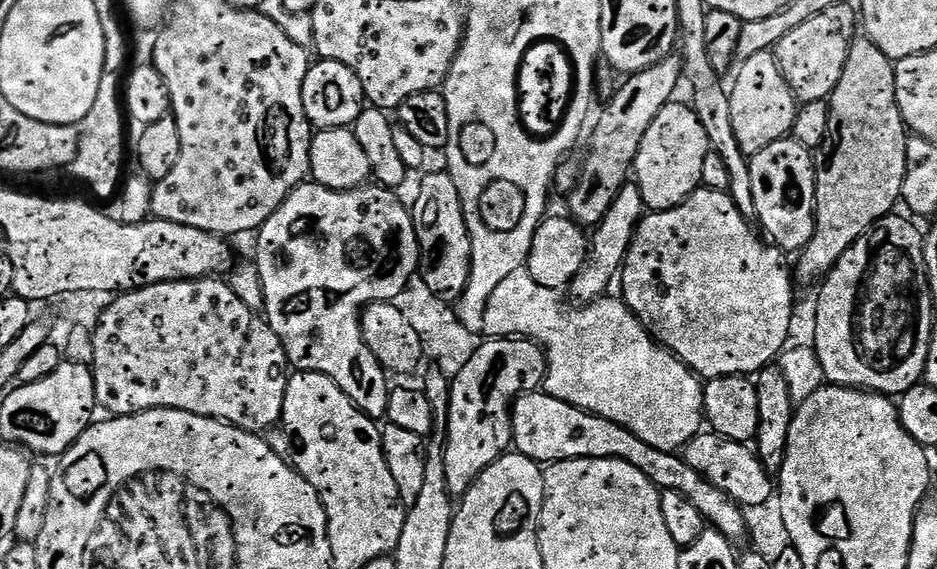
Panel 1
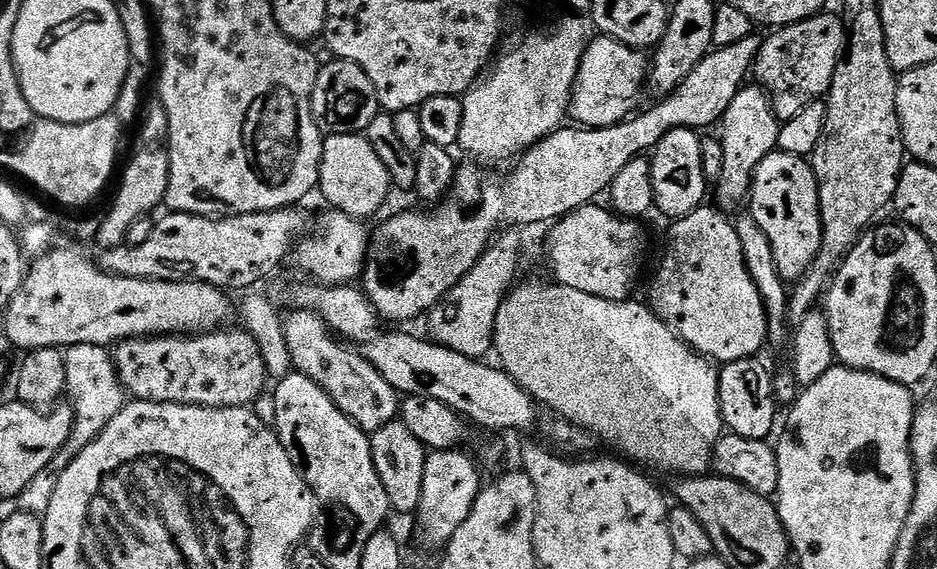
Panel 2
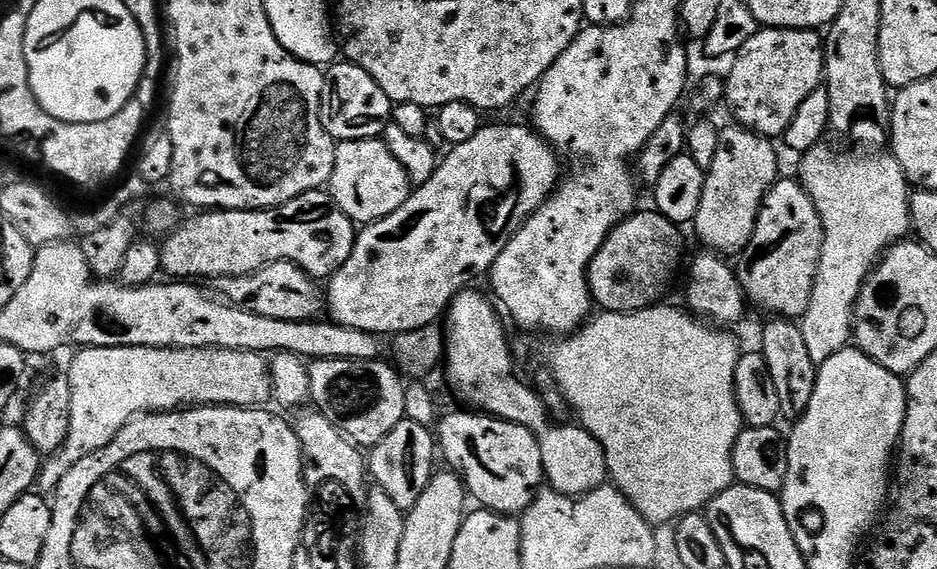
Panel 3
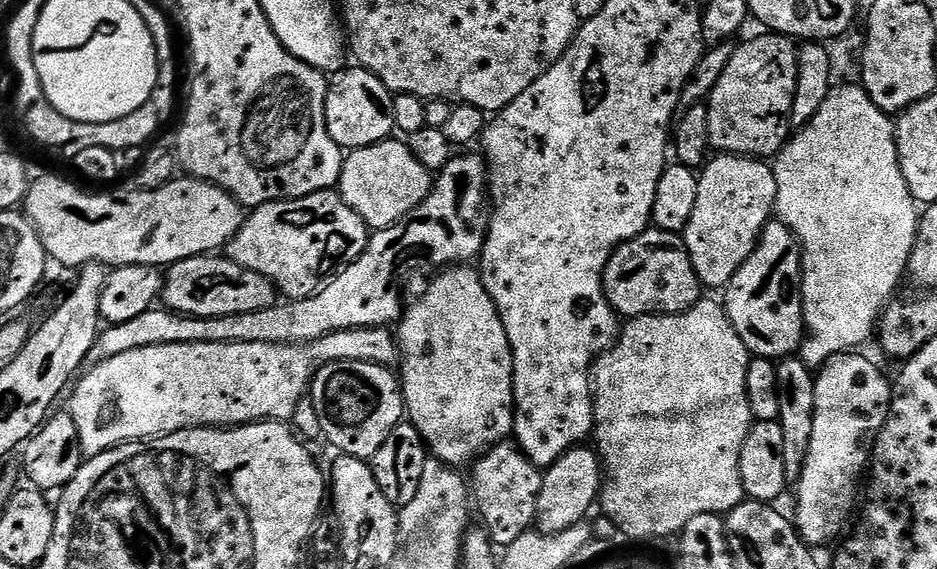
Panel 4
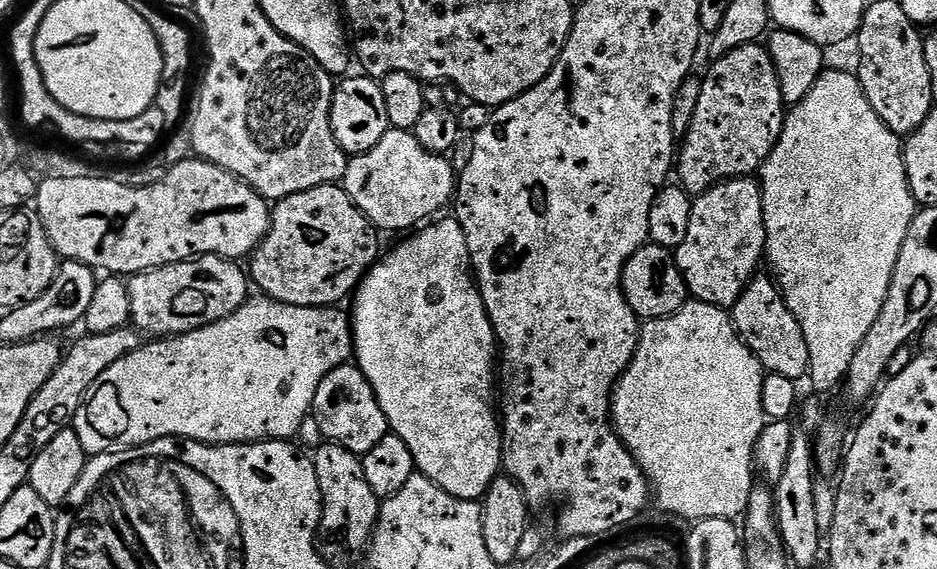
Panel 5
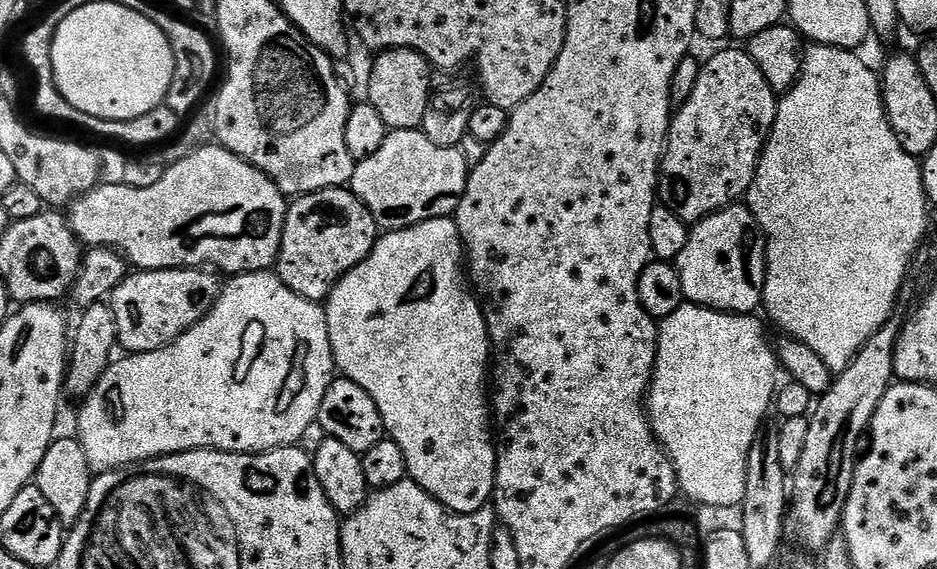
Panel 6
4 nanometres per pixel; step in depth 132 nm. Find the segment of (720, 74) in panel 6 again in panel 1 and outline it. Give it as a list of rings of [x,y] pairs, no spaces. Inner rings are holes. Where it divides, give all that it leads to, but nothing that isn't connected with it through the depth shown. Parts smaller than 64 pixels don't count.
[[[848,2],[830,6],[830,10],[797,26],[776,44],[776,61],[800,104],[827,100],[834,86],[838,86],[838,78],[842,78],[842,70],[846,70],[850,46],[858,35],[858,12],[853,5],[852,8]]]

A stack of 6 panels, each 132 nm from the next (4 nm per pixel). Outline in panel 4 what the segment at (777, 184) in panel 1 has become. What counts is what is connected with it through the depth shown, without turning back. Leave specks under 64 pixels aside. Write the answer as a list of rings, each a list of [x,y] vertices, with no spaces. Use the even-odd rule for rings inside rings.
[[[778,218],[769,220],[762,230],[756,248],[742,262],[738,274],[730,278],[728,287],[723,289],[722,303],[734,330],[738,330],[738,338],[749,350],[753,357],[761,356],[767,360],[781,361],[792,358],[799,353],[804,342],[806,329],[804,326],[804,299],[800,293],[802,282],[802,262],[800,261],[800,243],[798,238]]]

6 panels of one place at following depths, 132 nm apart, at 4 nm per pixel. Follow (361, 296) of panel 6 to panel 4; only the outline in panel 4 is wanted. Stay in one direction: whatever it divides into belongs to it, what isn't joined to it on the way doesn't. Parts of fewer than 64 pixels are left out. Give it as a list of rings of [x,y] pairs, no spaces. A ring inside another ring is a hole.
[[[449,266],[439,273],[440,276],[416,301],[405,307],[399,321],[398,347],[402,353],[398,361],[398,379],[400,387],[404,389],[404,406],[407,419],[418,430],[420,437],[433,457],[444,464],[450,464],[460,470],[471,465],[481,454],[488,451],[493,444],[507,441],[513,435],[516,426],[516,395],[514,394],[514,362],[512,361],[512,347],[510,338],[502,326],[502,318],[496,309],[496,303],[484,289],[484,277],[472,266]]]

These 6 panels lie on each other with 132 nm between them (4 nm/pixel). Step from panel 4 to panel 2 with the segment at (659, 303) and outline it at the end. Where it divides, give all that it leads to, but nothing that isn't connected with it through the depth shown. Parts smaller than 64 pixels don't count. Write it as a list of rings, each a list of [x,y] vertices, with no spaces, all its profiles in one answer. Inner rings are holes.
[[[593,202],[574,210],[551,225],[548,260],[557,285],[573,287],[608,300],[626,300],[633,295],[636,279],[644,268],[648,236],[639,219],[617,216]]]

